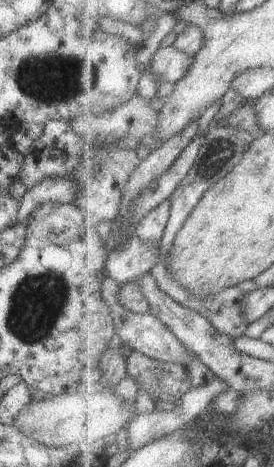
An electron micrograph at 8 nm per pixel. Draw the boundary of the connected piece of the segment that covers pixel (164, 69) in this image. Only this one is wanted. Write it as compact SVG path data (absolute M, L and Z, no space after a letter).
M174 44L162 47L152 66L162 81L177 84L190 73L195 64L195 57L196 55L186 53Z

